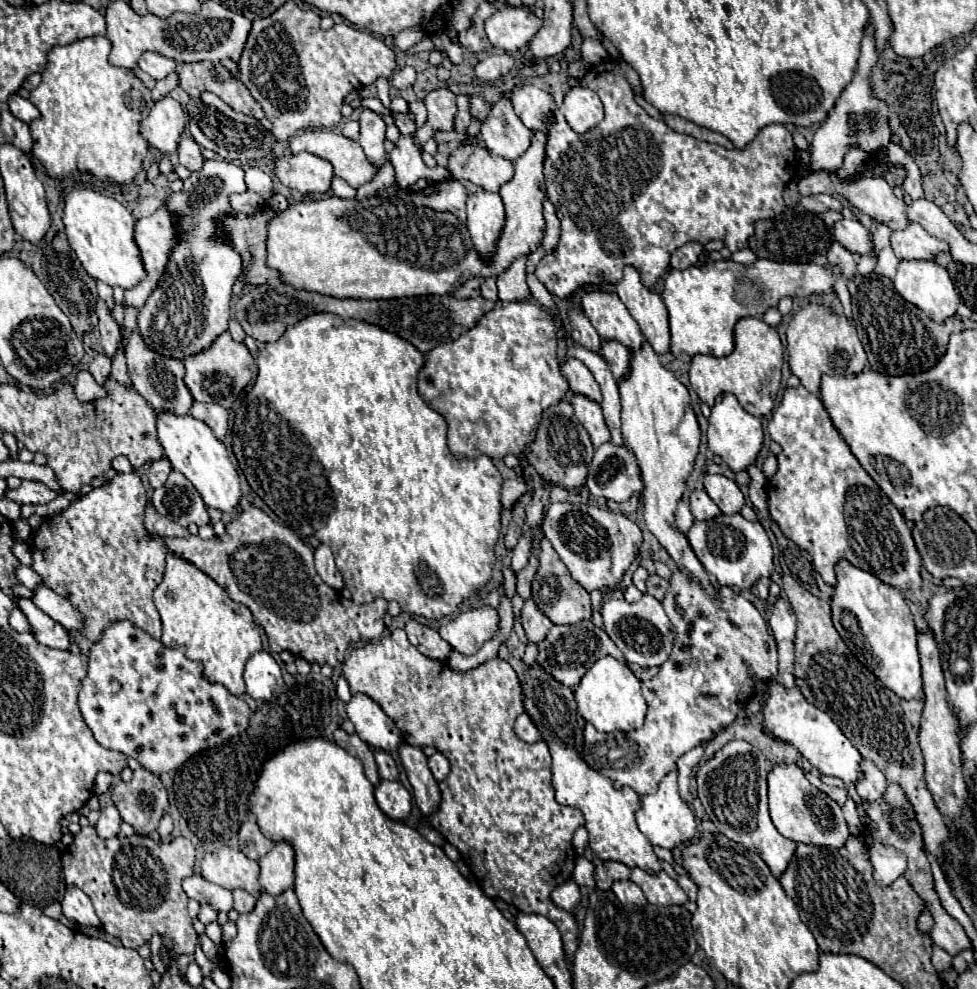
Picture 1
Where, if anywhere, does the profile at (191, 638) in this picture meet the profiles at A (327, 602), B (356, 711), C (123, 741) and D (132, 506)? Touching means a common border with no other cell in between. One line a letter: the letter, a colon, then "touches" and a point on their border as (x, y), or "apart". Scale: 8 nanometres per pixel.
A: touches (218, 584)
B: apart
C: touches (202, 667)
D: touches (153, 593)

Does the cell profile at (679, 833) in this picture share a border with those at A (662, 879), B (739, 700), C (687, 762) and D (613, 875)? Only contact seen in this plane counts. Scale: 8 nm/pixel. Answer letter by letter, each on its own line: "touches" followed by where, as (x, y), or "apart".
A: apart
B: touches (659, 782)
C: touches (679, 790)
D: apart

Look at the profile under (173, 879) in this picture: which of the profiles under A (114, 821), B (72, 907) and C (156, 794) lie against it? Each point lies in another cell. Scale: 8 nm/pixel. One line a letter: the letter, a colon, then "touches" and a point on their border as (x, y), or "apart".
A: touches (98, 834)
B: touches (89, 900)
C: touches (143, 834)

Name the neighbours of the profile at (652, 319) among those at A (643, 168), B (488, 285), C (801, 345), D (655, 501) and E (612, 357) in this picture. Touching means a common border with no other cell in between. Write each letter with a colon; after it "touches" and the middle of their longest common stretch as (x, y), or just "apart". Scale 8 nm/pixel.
A: touches (638, 273)
B: apart
C: apart
D: touches (652, 347)
E: apart

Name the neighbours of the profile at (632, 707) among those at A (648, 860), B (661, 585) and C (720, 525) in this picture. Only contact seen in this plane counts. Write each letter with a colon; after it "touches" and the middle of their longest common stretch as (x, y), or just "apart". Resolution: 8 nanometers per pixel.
A: touches (577, 706)
B: apart
C: apart

